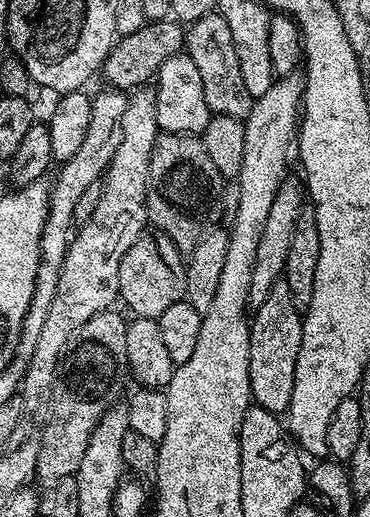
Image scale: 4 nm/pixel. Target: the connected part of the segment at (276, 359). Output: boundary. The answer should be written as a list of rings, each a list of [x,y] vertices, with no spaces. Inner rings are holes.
[[[282,278],[269,290],[269,298],[254,309],[249,338],[249,382],[251,399],[256,405],[276,414],[286,413],[293,398],[293,378],[297,366],[297,354],[301,350],[303,313],[293,306],[293,294],[289,294],[289,282]]]

